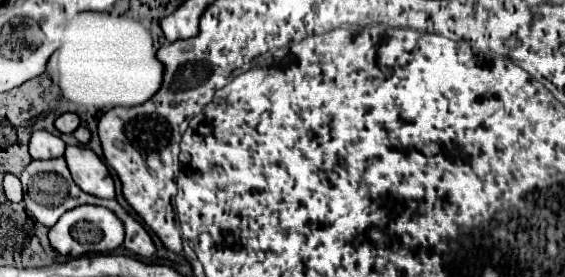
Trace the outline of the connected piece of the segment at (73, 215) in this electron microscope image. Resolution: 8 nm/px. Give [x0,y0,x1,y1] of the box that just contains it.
[49,205,123,257]

